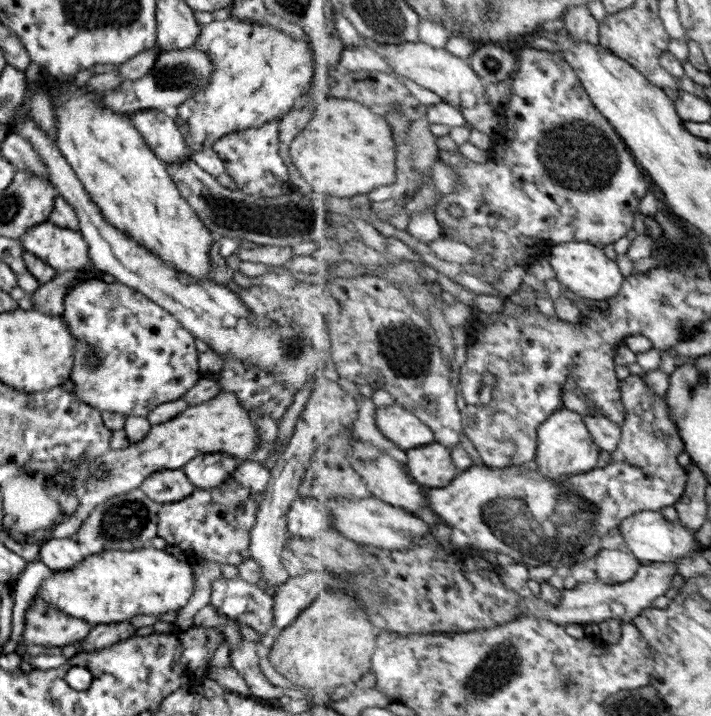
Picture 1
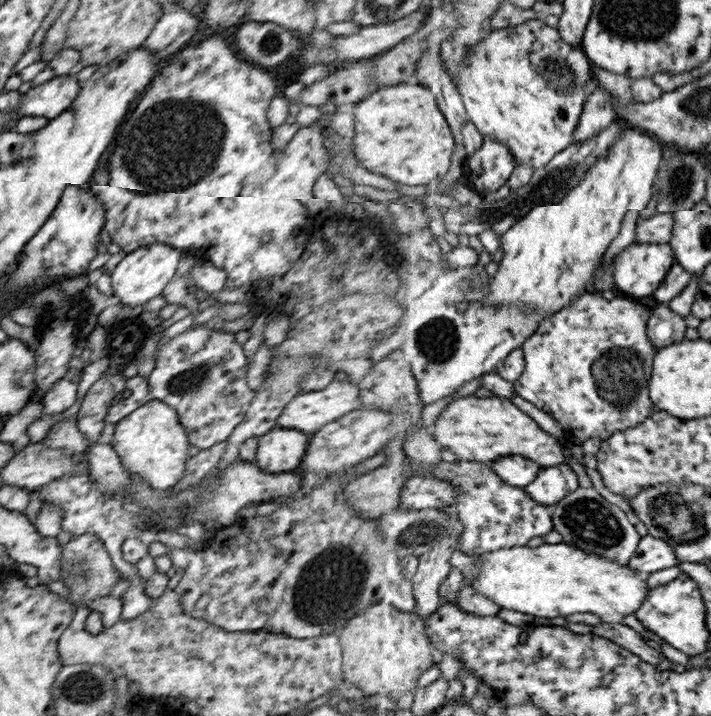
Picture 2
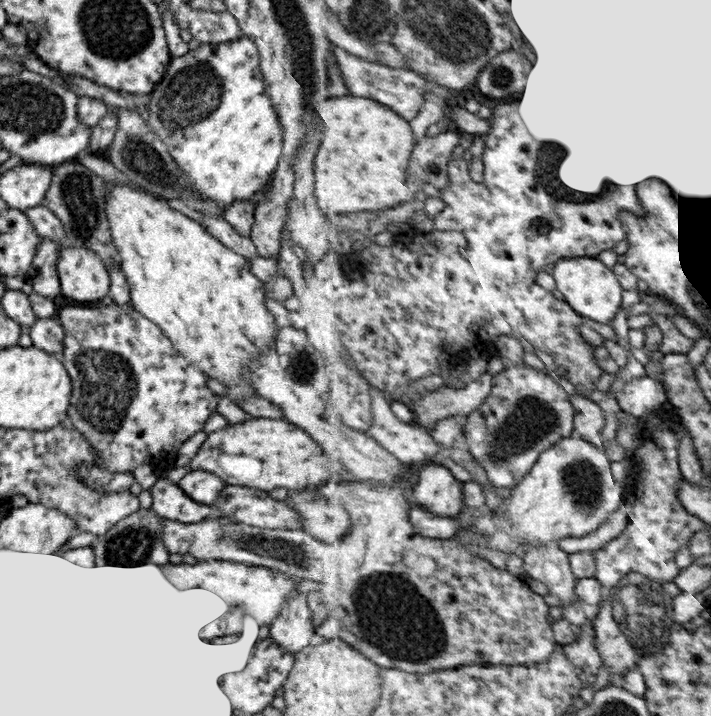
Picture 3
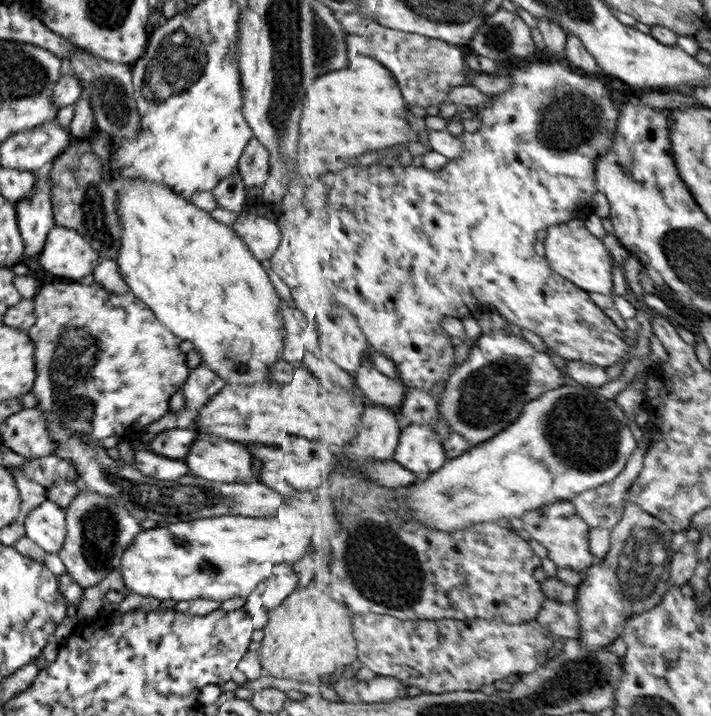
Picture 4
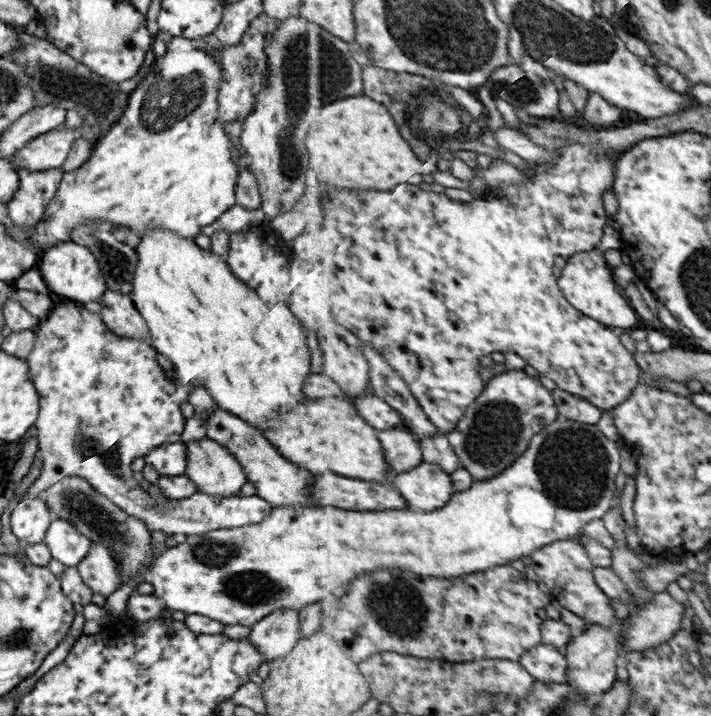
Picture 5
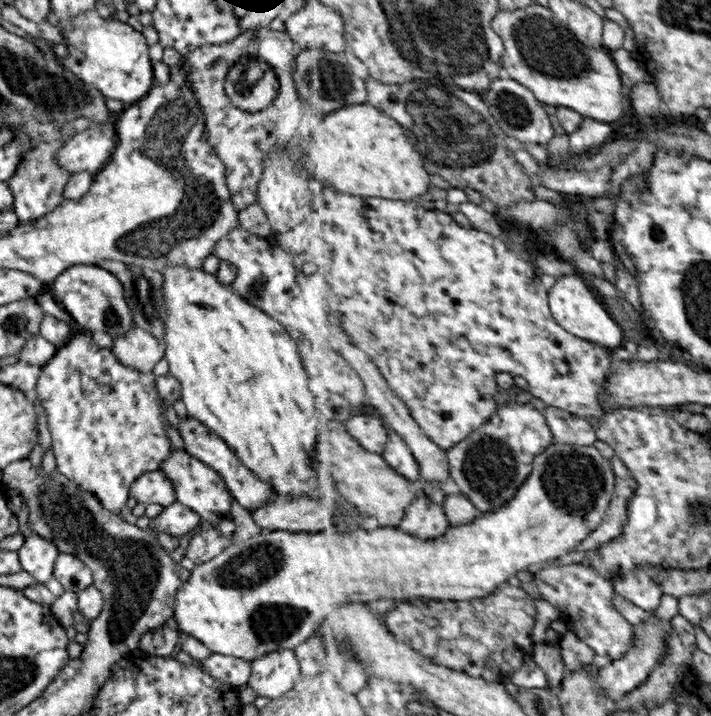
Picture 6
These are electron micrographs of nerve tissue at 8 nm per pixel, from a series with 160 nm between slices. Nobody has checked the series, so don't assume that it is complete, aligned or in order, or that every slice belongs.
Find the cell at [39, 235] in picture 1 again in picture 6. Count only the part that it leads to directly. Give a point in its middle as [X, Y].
[94, 299]

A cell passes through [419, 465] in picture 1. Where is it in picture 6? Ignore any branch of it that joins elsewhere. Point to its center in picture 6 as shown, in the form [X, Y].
[425, 520]

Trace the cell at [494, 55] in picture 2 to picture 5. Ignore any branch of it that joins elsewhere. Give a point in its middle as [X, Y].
[167, 164]

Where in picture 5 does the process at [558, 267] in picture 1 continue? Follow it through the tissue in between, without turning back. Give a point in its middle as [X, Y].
[586, 282]

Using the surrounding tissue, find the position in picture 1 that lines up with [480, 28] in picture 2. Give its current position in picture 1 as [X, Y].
[270, 30]

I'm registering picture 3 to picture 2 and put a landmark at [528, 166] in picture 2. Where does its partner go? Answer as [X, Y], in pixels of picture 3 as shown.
[224, 183]

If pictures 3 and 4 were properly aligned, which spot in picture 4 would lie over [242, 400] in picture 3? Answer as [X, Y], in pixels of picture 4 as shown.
[230, 359]

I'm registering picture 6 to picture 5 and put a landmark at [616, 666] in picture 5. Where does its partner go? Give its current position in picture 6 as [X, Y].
[620, 682]

